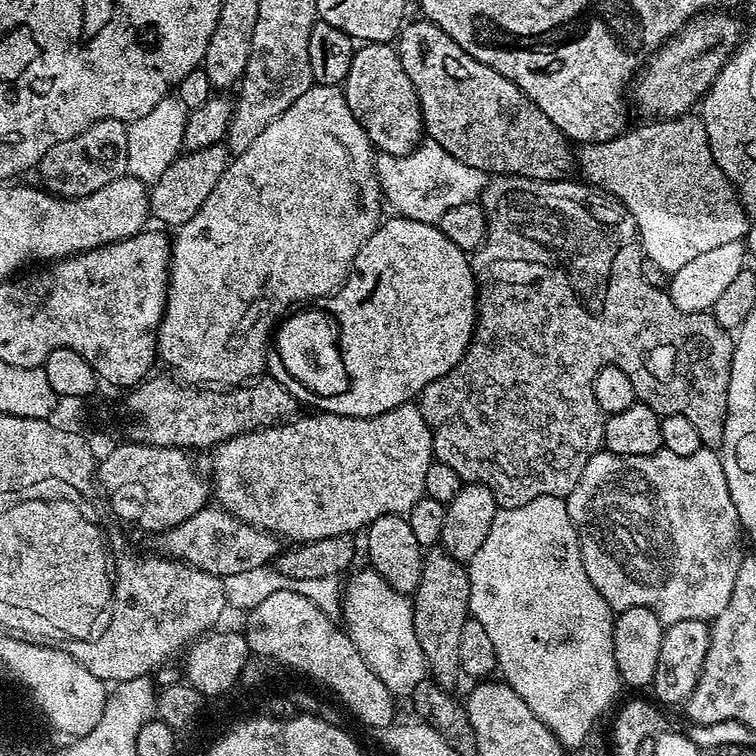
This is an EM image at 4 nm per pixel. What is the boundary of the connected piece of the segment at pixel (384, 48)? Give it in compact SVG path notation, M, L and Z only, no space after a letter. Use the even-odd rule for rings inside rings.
M361 43L350 62L350 74L346 74L342 91L350 114L358 118L377 153L401 156L421 144L425 131L418 94L414 82L402 70L399 51L392 44Z

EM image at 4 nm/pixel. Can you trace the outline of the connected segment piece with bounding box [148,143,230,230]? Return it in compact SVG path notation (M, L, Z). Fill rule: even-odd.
M223 143L214 146L206 146L206 150L194 150L184 152L177 160L170 162L170 166L162 173L162 178L158 182L150 185L148 194L148 211L151 219L161 220L164 224L169 224L172 230L181 228L198 210L202 210L202 202L210 198L210 190L218 186L218 178L228 168L230 153Z

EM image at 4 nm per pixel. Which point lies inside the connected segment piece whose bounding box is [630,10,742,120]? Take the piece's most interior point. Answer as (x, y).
(680, 71)

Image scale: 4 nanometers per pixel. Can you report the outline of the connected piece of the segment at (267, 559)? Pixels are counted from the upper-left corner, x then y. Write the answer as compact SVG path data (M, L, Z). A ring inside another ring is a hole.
M206 506L198 510L194 518L186 518L186 522L159 533L158 540L159 551L163 555L170 556L173 560L183 560L206 574L221 578L254 570L254 566L271 565L282 551L281 537L242 522L219 506Z

